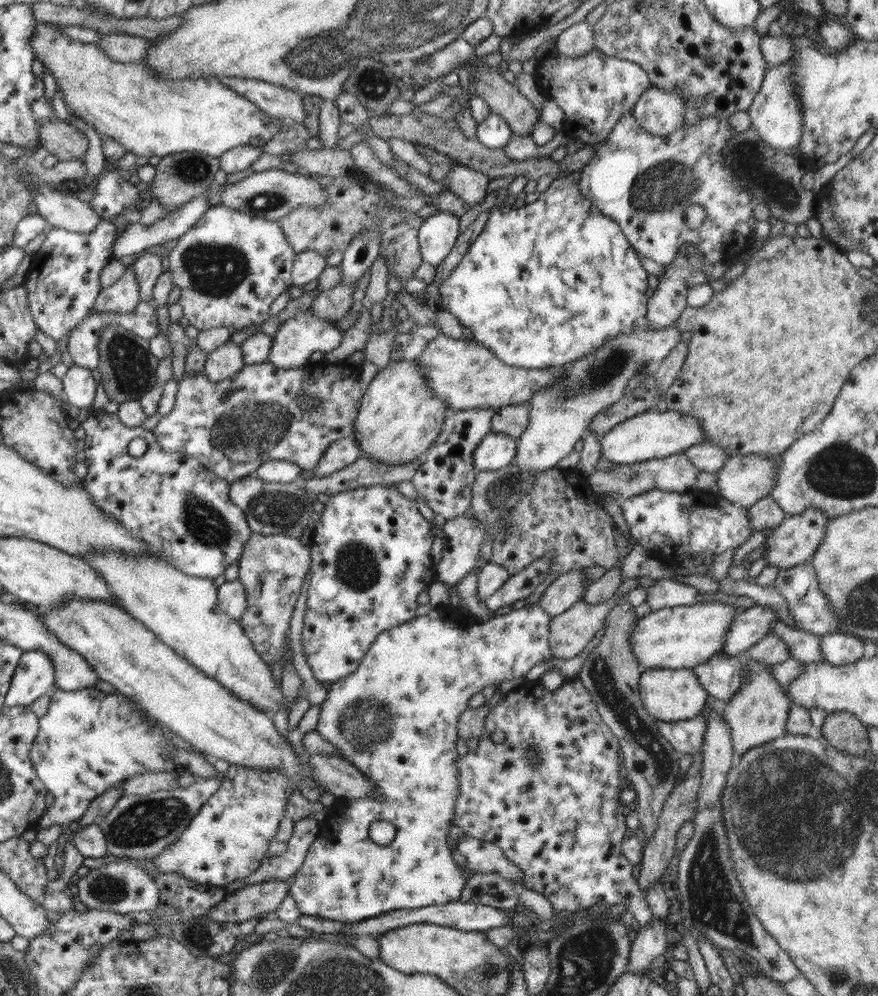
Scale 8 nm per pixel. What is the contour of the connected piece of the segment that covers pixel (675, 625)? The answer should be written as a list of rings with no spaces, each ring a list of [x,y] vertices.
[[[721,602],[696,603],[688,606],[666,607],[660,610],[651,610],[650,613],[636,620],[636,627],[630,633],[629,641],[643,669],[693,669],[704,664],[709,658],[723,652],[725,638],[730,625],[737,615],[734,606]]]

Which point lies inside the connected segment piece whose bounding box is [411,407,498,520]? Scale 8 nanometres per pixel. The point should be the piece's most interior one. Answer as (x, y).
(444, 478)

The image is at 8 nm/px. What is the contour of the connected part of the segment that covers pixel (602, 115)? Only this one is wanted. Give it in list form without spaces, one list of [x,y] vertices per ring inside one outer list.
[[[596,48],[584,57],[556,56],[550,72],[539,65],[536,71],[542,71],[542,78],[548,79],[548,83],[554,78],[554,84],[549,84],[548,94],[558,100],[560,108],[564,110],[563,130],[568,138],[581,140],[586,145],[596,146],[606,140],[621,114],[632,111],[640,95],[651,86],[640,65],[602,55]]]

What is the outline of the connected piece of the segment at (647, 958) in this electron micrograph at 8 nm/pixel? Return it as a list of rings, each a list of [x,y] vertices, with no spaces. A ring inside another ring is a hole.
[[[654,918],[651,924],[640,928],[631,943],[628,962],[630,972],[641,975],[655,958],[668,954],[672,947],[666,939],[668,925],[667,918]]]

